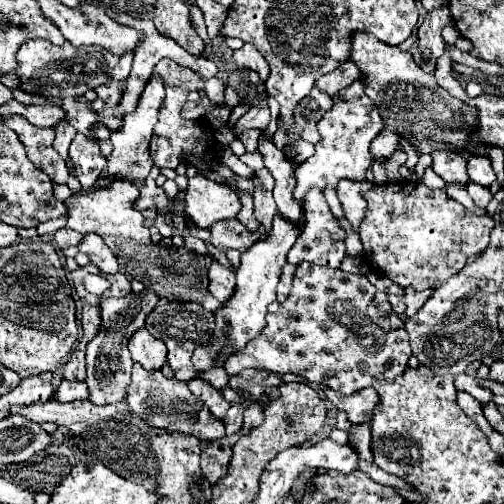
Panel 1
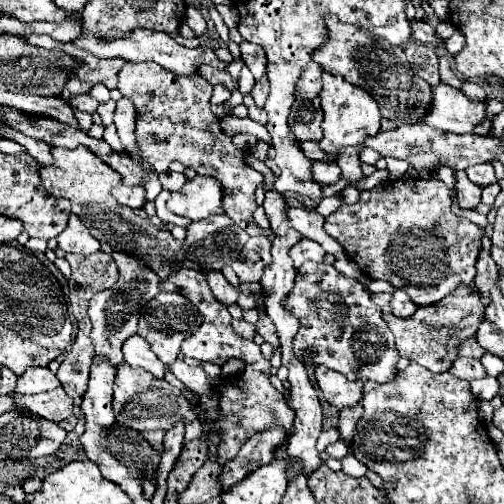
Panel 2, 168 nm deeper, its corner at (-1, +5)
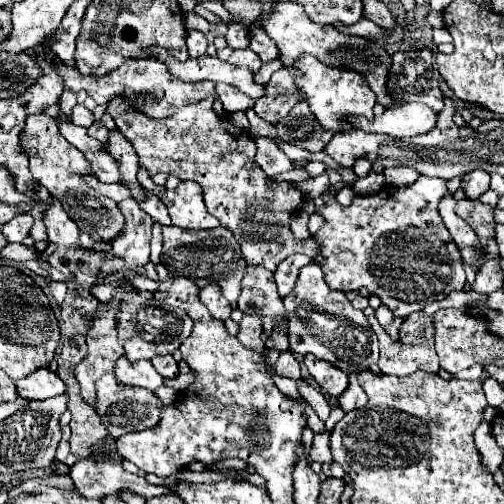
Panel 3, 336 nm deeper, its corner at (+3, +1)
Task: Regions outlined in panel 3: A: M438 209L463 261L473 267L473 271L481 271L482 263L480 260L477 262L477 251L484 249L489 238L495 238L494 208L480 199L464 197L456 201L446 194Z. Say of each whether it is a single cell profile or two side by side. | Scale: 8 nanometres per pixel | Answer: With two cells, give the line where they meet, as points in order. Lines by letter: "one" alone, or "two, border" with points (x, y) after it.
A: two, border (456, 201), (454, 211), (476, 234), (479, 249)

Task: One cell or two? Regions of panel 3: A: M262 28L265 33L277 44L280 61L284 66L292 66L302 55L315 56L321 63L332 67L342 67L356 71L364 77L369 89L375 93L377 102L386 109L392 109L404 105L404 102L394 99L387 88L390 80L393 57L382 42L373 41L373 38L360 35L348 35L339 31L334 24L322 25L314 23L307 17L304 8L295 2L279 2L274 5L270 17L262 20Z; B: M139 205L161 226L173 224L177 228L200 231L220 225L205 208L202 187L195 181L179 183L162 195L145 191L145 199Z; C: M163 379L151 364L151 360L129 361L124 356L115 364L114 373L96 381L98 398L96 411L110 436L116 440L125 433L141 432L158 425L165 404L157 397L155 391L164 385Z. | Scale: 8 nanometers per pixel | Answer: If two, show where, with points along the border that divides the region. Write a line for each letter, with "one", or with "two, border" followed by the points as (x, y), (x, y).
A: one
B: two, border (160, 195), (159, 198), (165, 205), (171, 223)
C: two, border (114, 373), (116, 378), (123, 384), (149, 388), (154, 392)

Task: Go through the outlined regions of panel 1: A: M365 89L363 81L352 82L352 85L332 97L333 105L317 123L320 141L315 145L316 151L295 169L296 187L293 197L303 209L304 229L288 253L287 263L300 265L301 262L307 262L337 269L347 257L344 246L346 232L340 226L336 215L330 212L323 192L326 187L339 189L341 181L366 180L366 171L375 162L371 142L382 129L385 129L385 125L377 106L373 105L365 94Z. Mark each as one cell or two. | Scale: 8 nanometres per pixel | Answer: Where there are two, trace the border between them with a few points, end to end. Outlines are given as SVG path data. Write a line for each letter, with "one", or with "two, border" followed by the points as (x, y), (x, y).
A: two, border (322, 193), (316, 188), (311, 188), (304, 197), (303, 207)

